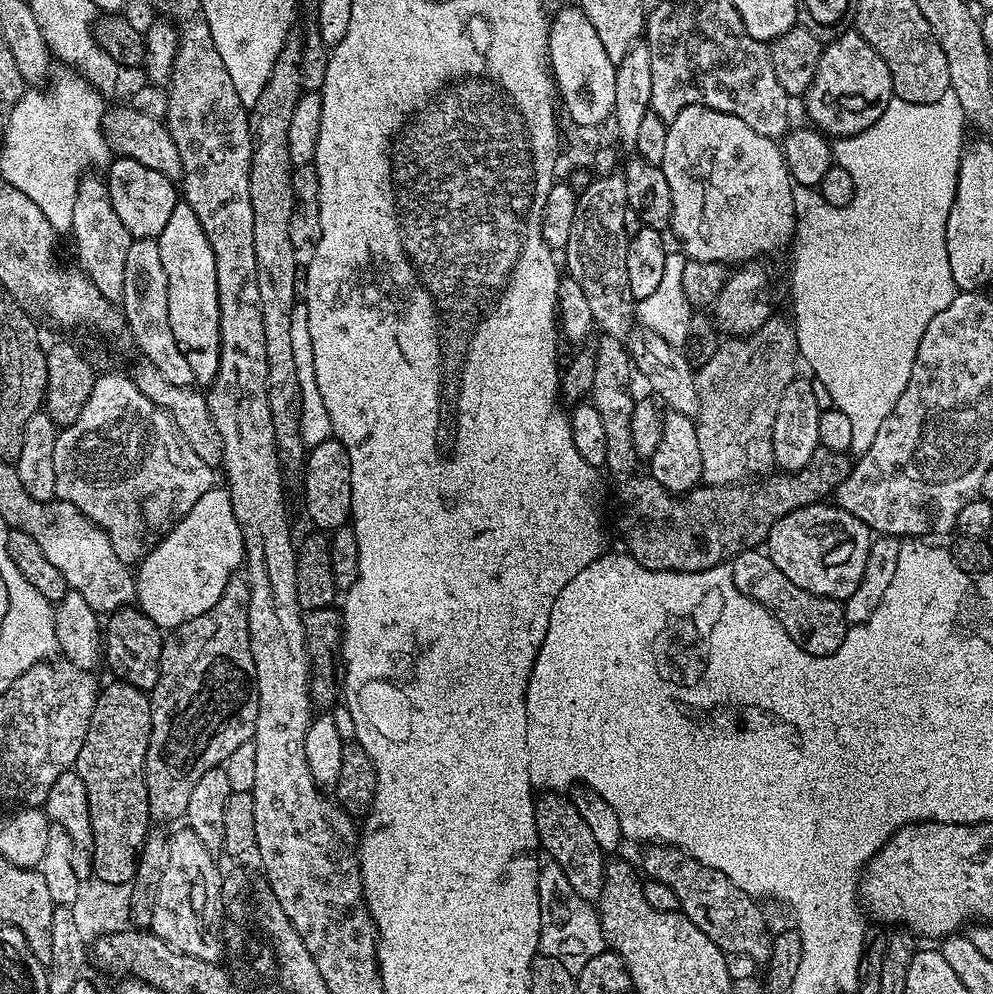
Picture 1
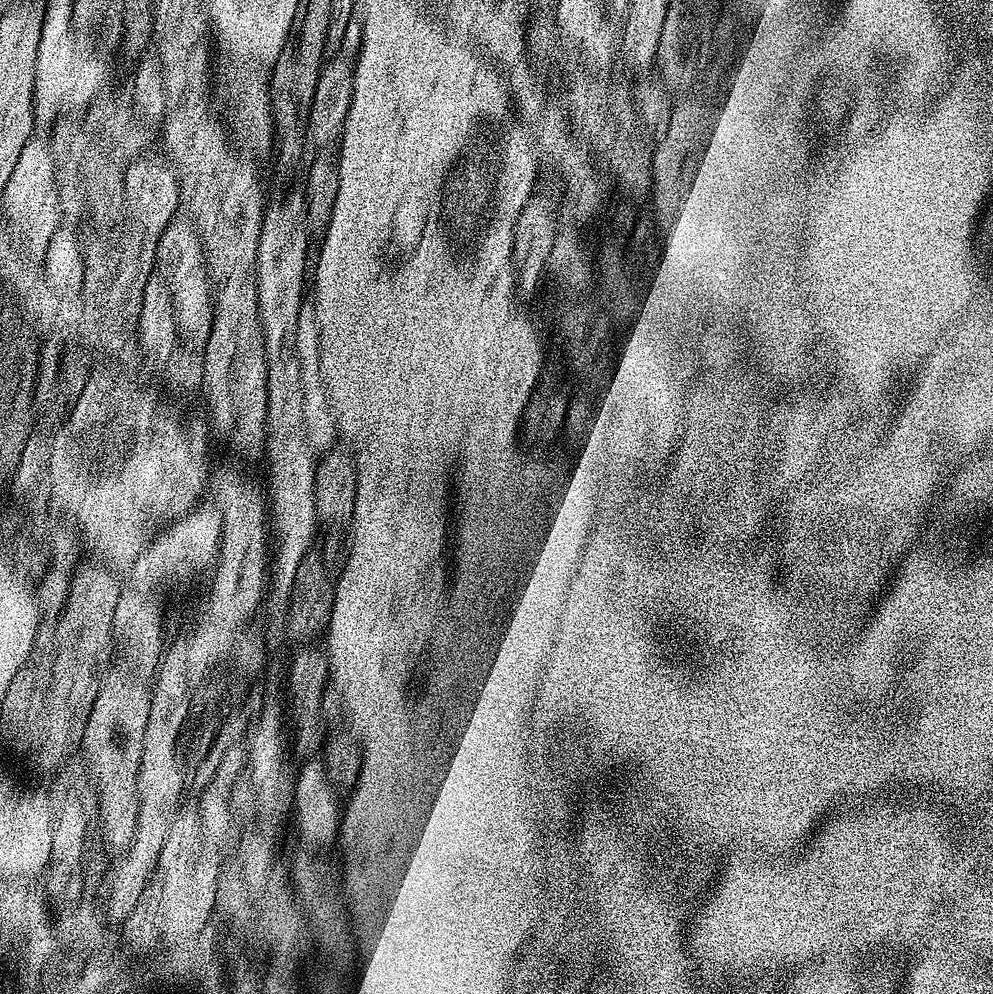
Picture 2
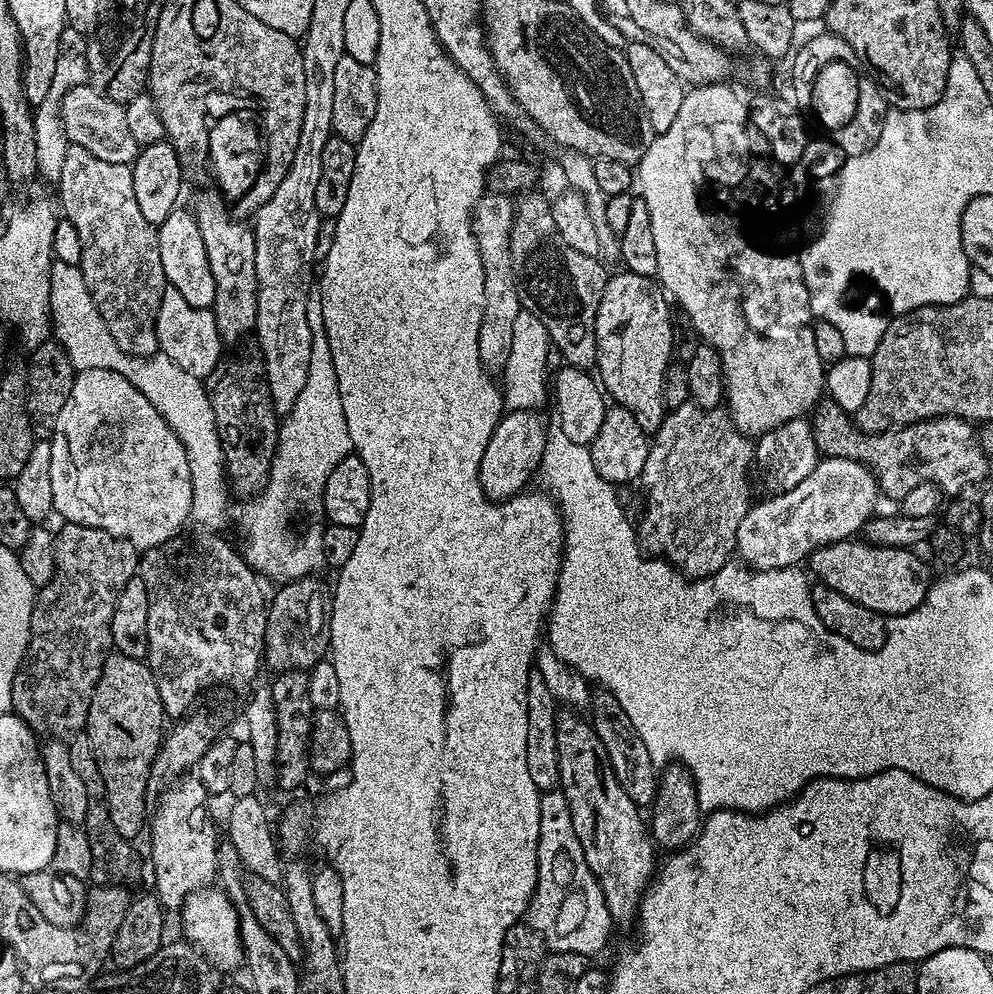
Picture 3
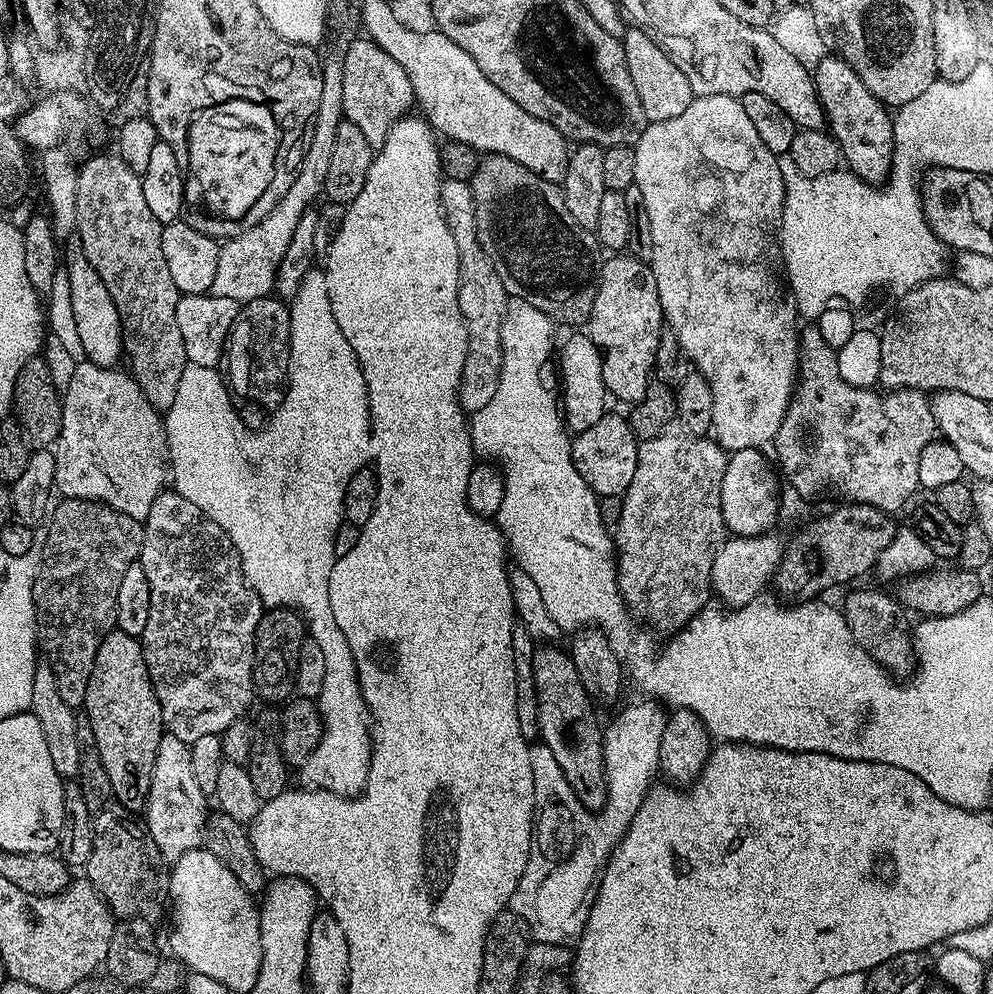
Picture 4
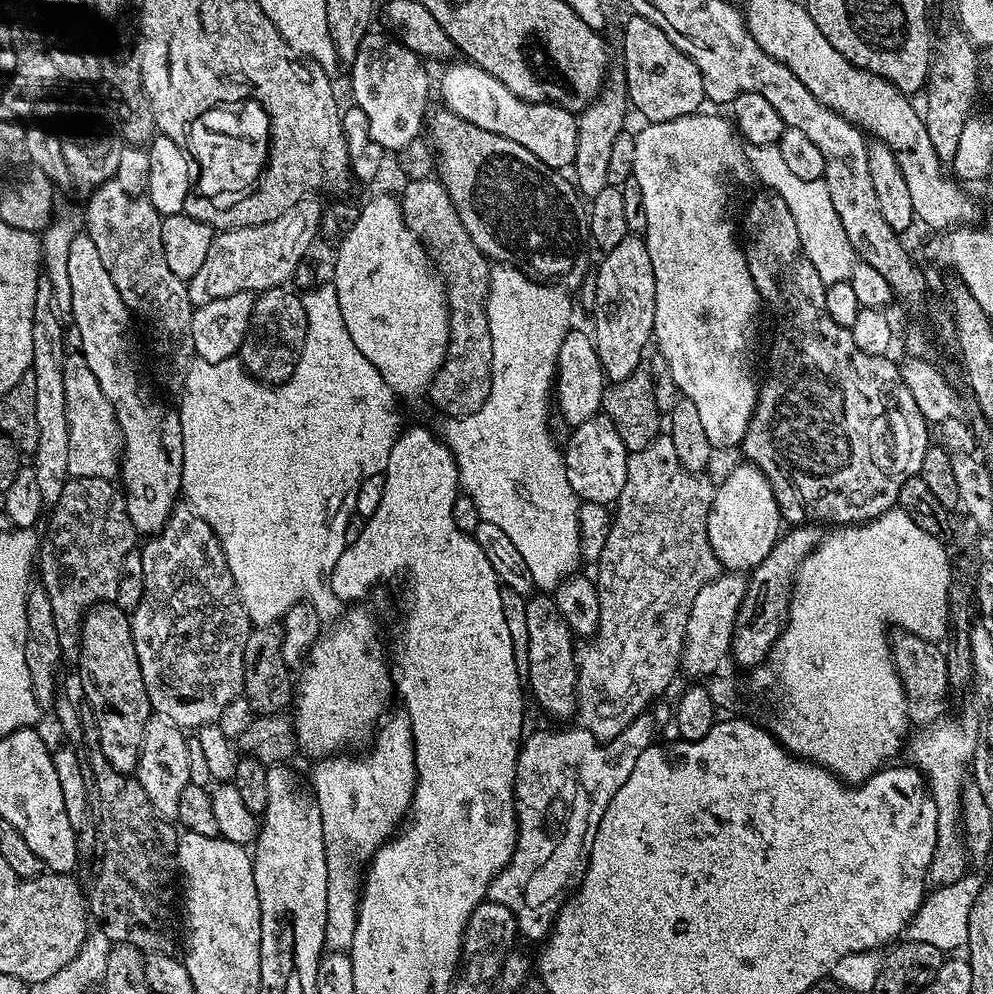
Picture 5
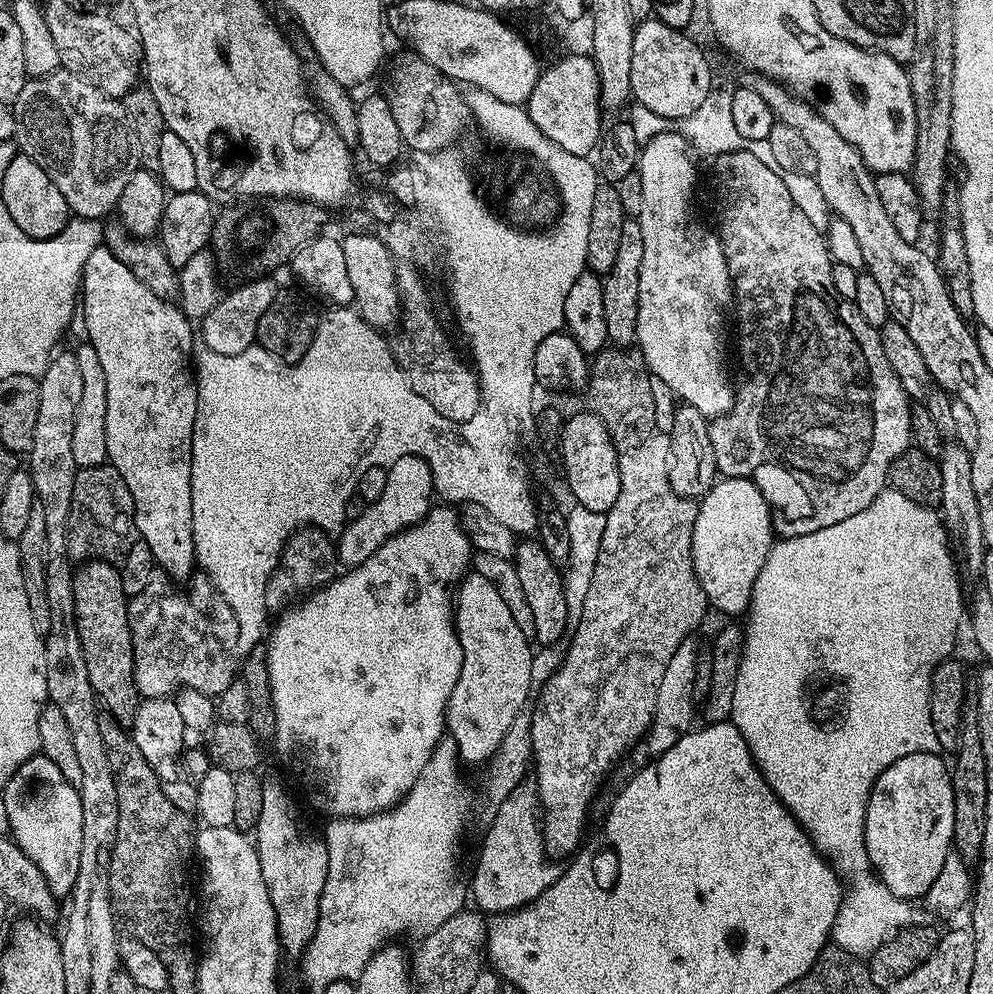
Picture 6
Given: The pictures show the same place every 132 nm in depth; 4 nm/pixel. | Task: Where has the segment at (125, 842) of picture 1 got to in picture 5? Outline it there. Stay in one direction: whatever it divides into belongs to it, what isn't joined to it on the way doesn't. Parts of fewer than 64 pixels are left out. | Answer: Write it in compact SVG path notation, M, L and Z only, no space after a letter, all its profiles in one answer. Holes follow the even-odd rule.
M114 602L96 604L84 616L80 624L80 688L93 708L96 719L98 747L119 772L135 773L140 764L142 738L146 734L146 722L153 716L152 703L146 694L146 682L142 682L142 666L138 666L138 654L134 650L132 622L129 613Z

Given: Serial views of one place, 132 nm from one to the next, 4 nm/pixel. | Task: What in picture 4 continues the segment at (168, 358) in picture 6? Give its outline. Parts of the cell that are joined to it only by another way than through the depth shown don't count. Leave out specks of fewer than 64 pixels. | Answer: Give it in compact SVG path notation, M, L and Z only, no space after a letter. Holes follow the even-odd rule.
M72 242L69 248L62 252L66 261L66 271L70 282L72 295L72 321L78 334L78 342L82 342L83 359L90 364L97 364L103 368L117 367L124 356L124 343L118 310L110 298L110 290L106 290L106 282L98 278L98 270L86 262L86 254L78 242Z

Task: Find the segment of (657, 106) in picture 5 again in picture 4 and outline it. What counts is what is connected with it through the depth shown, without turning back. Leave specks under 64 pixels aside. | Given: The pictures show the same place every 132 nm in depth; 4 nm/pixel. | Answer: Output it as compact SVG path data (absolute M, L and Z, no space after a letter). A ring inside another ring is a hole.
M629 27L622 37L622 43L630 79L634 82L634 90L638 90L638 102L642 102L642 110L646 110L648 121L678 118L678 114L682 114L682 110L686 110L694 98L690 82L686 74L682 74L680 65L643 28Z

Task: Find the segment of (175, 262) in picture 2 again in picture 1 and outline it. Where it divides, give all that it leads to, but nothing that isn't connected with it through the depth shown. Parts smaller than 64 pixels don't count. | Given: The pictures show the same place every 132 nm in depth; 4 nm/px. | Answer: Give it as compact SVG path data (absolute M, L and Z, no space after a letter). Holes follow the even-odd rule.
M183 202L176 203L155 241L162 258L162 270L166 270L170 330L174 330L174 342L178 342L178 350L186 354L186 362L190 362L190 370L194 370L195 383L207 386L216 377L220 357L220 311L214 250L210 250L210 242L206 242L206 230L202 230L198 214Z

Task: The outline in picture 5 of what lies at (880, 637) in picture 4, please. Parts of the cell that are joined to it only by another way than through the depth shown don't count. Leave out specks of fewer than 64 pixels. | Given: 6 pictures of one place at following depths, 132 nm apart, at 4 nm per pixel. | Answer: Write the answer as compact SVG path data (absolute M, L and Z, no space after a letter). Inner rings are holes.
M903 630L891 633L890 647L896 673L908 699L909 721L916 726L935 724L945 715L944 706L948 702L948 694L950 695L943 647L935 640L923 640Z

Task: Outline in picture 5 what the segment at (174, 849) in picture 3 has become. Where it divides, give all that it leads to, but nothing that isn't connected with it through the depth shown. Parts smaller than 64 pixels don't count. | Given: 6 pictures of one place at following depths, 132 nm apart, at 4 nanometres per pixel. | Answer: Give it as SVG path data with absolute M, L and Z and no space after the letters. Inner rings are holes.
M153 714L146 722L146 734L142 738L140 764L136 767L135 777L142 790L146 790L146 798L154 806L159 816L175 818L178 814L178 798L182 798L182 790L186 790L190 778L189 737L185 729L180 728L170 718Z

